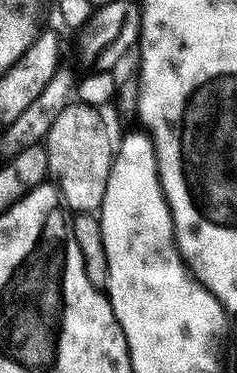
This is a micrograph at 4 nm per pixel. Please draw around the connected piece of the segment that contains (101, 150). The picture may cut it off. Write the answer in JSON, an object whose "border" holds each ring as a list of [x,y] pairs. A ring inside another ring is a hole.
{"border":[[[71,102],[63,114],[55,118],[55,126],[51,126],[43,141],[49,159],[49,176],[52,183],[57,185],[64,207],[73,214],[96,213],[107,190],[115,144],[112,139],[109,141],[109,132],[101,121],[101,115],[98,109],[88,108],[80,102]]]}

